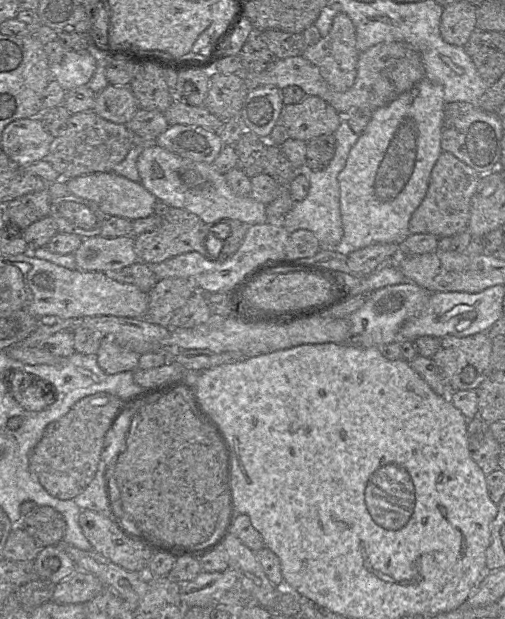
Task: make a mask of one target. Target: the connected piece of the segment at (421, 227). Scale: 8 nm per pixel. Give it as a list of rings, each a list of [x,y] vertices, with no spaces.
[[[442,151],[432,170],[427,193],[409,221],[410,234],[434,234],[440,238],[453,237],[466,230],[470,218],[471,198],[481,177],[453,154]]]

